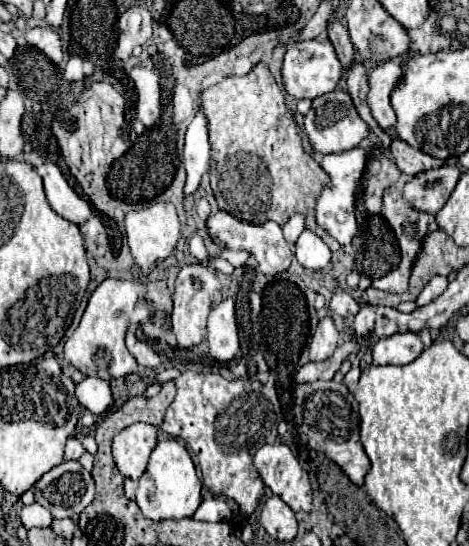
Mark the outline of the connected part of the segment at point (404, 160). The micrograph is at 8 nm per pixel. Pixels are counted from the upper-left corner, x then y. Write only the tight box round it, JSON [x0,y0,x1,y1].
[390,138,446,176]

